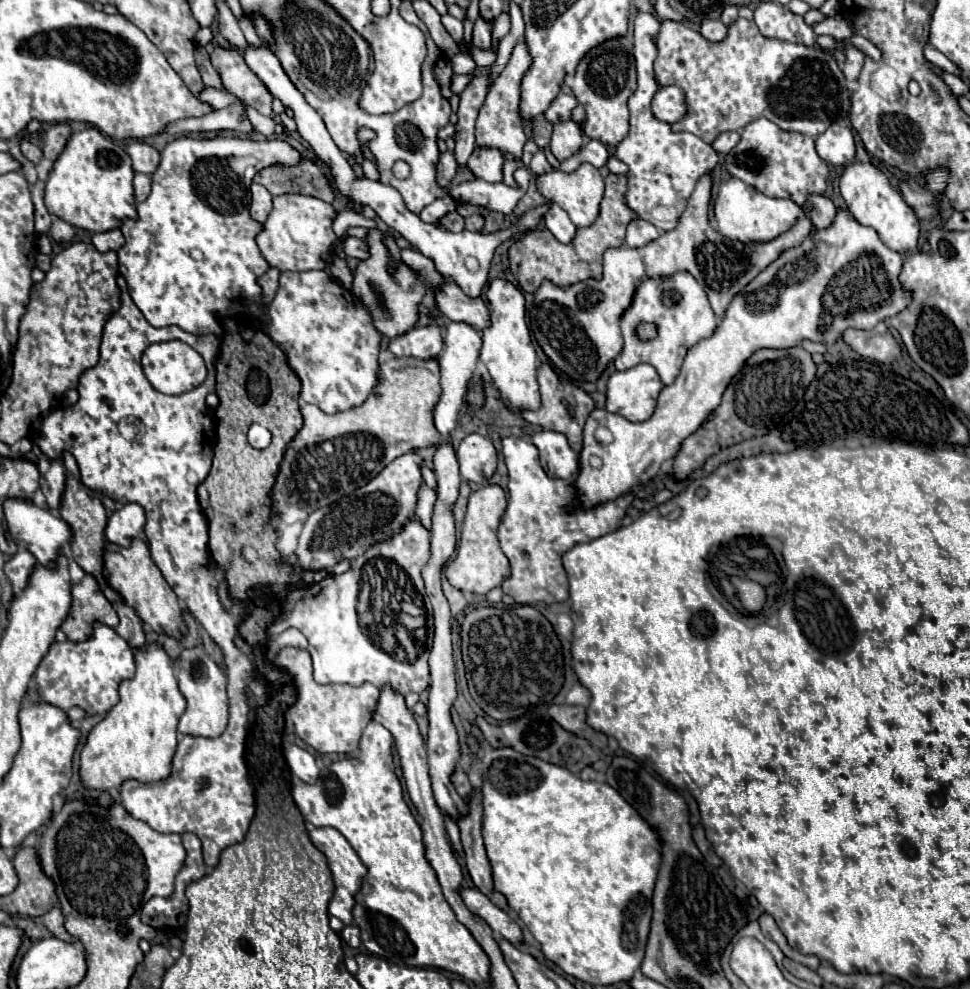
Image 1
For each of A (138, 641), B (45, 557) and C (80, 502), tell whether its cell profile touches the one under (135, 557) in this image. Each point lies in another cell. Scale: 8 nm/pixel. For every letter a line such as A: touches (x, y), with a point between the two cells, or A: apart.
A: touches (134, 612)
B: apart
C: touches (104, 577)

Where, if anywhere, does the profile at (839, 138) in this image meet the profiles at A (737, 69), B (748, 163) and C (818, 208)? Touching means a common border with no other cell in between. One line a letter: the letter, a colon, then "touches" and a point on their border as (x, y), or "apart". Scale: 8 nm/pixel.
A: touches (830, 126)
B: touches (819, 154)
C: apart

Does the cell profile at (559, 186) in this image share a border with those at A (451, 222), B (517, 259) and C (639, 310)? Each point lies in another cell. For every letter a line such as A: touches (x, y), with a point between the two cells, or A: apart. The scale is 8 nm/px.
A: apart
B: touches (599, 206)
C: apart

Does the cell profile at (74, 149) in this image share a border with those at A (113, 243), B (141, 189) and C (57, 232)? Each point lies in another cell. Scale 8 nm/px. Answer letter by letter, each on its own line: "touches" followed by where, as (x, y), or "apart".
A: touches (104, 230)
B: touches (132, 187)
C: touches (65, 221)

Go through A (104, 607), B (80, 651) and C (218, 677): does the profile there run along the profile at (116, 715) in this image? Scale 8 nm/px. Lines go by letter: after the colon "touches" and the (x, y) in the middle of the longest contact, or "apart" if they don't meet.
A: apart
B: touches (121, 682)
C: touches (181, 693)

